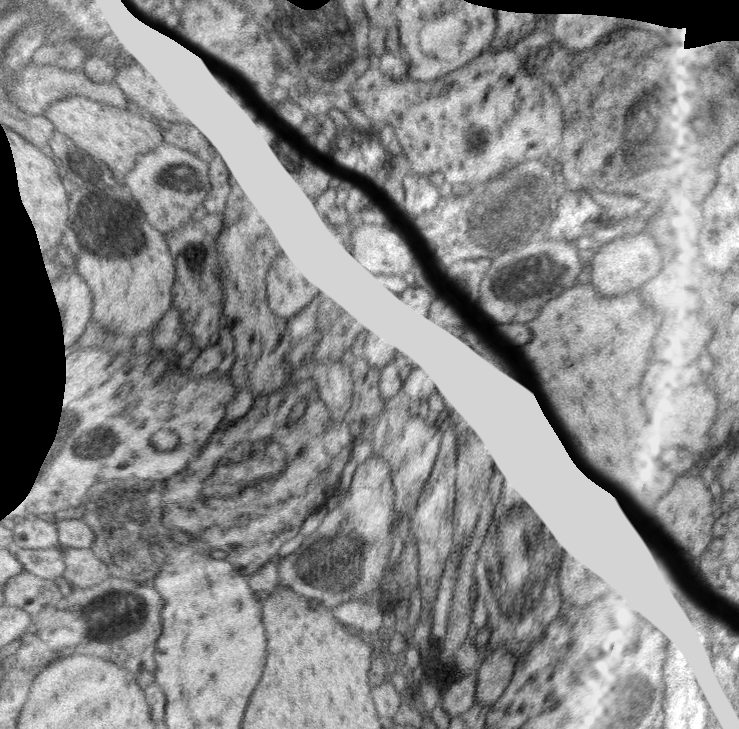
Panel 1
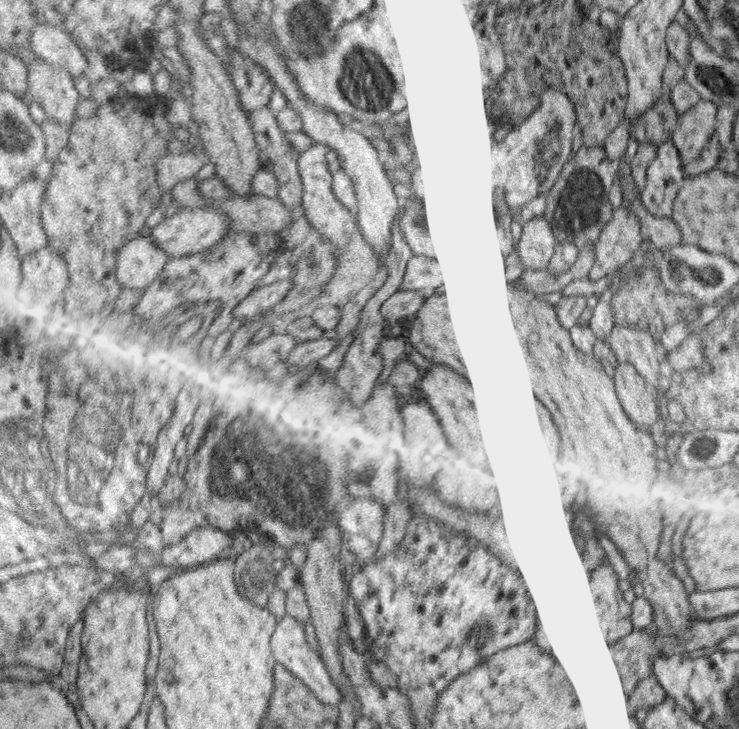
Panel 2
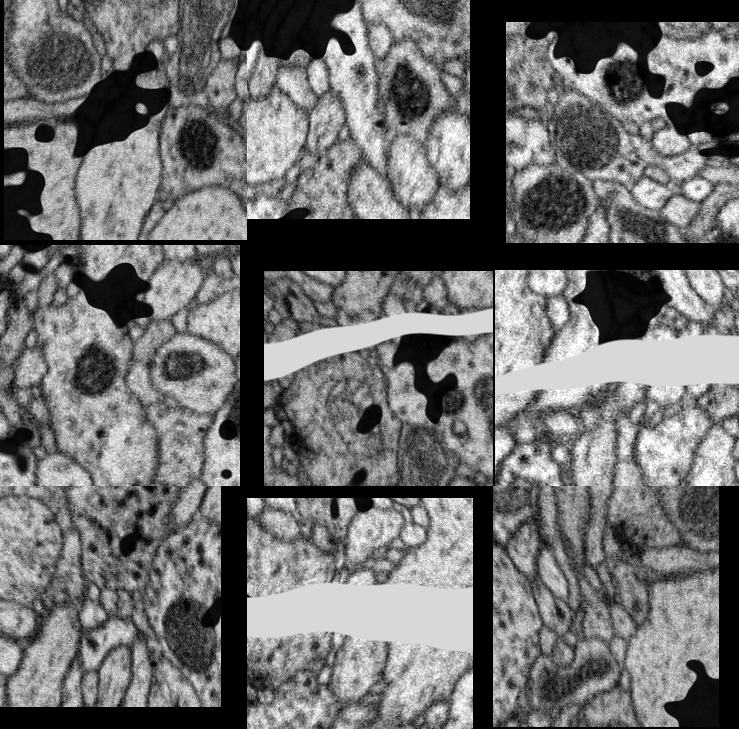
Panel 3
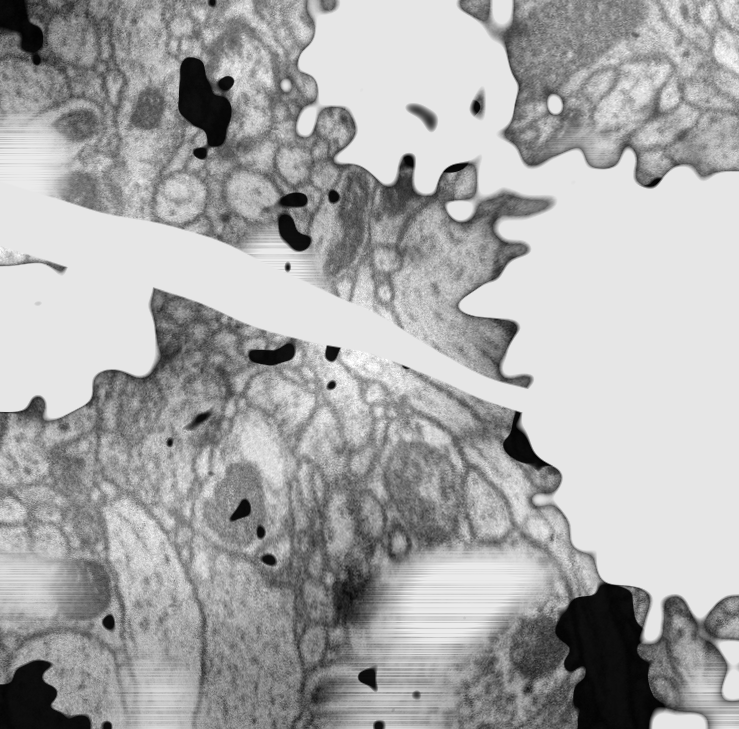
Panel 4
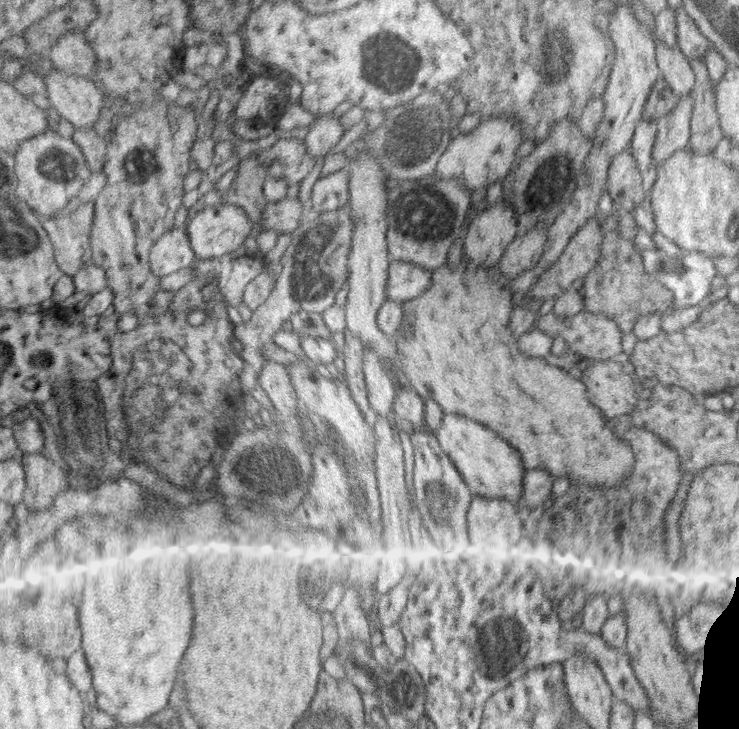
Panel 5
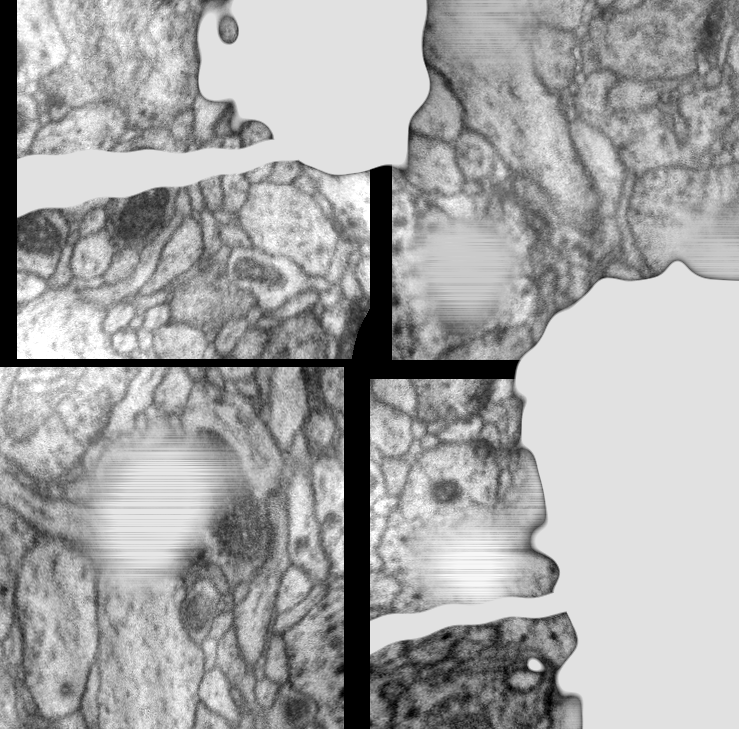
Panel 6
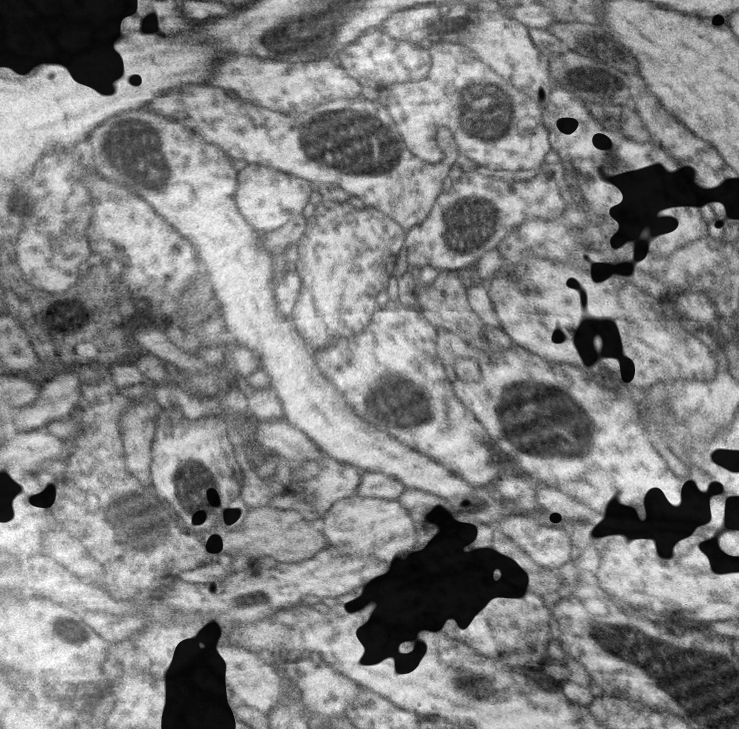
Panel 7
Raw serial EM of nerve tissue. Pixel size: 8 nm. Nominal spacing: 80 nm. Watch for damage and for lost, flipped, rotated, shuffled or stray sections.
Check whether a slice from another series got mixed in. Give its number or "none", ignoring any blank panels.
7

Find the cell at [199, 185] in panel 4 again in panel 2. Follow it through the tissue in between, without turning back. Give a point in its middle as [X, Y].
[140, 264]

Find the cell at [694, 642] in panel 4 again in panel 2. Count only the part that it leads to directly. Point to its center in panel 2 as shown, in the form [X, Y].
[668, 720]

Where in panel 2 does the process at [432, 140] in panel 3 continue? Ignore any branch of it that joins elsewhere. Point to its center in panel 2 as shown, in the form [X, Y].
[536, 243]

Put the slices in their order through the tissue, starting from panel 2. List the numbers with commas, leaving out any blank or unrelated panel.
2, 6, 5, 3, 1, 4

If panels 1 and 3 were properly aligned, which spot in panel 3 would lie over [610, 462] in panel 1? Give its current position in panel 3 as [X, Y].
[447, 581]

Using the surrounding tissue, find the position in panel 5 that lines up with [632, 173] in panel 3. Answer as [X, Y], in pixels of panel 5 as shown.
[354, 170]

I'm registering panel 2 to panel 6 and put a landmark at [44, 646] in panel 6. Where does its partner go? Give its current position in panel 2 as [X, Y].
[99, 665]

